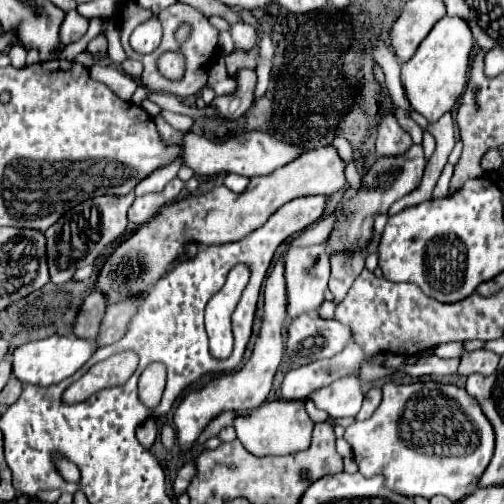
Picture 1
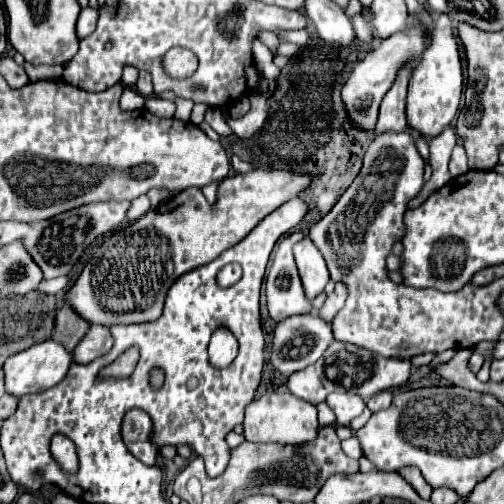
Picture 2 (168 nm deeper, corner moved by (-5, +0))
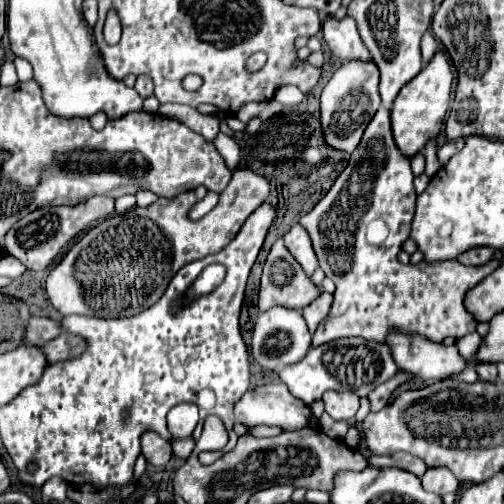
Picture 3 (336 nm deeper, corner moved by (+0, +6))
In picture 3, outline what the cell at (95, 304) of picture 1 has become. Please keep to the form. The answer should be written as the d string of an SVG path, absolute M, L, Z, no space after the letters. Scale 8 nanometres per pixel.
M33 316L27 322L27 334L23 344L33 344L33 346L43 346L45 342L57 338L57 334L61 334L61 322L53 320L53 318L45 318L45 316Z

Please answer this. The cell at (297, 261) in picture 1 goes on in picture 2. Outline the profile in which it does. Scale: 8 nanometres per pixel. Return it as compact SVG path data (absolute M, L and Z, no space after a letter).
M302 238L294 246L294 258L296 258L298 272L300 272L300 278L304 284L304 292L308 298L314 298L316 294L320 294L324 290L324 286L330 280L326 262L324 262L322 254L318 252L318 248L310 242L310 238Z

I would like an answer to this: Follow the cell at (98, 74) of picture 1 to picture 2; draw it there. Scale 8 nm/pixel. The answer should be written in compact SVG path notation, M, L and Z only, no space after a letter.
M124 88L124 94L120 98L120 108L122 110L138 110L138 108L142 108L142 96L132 88Z

